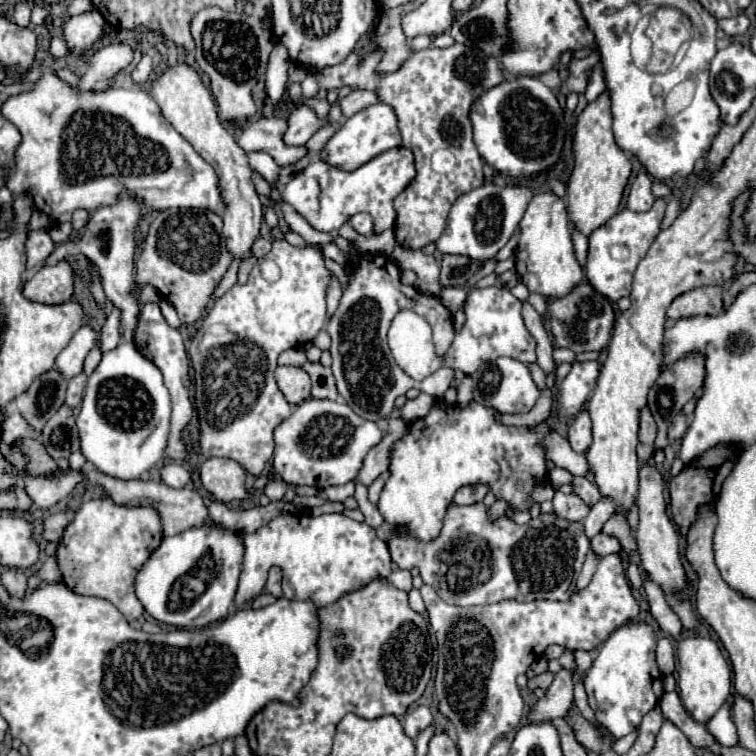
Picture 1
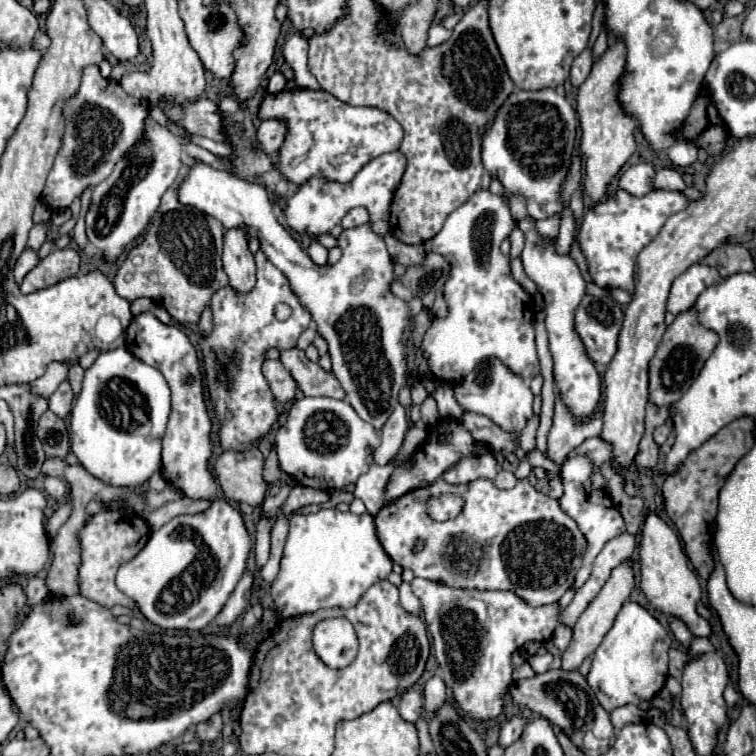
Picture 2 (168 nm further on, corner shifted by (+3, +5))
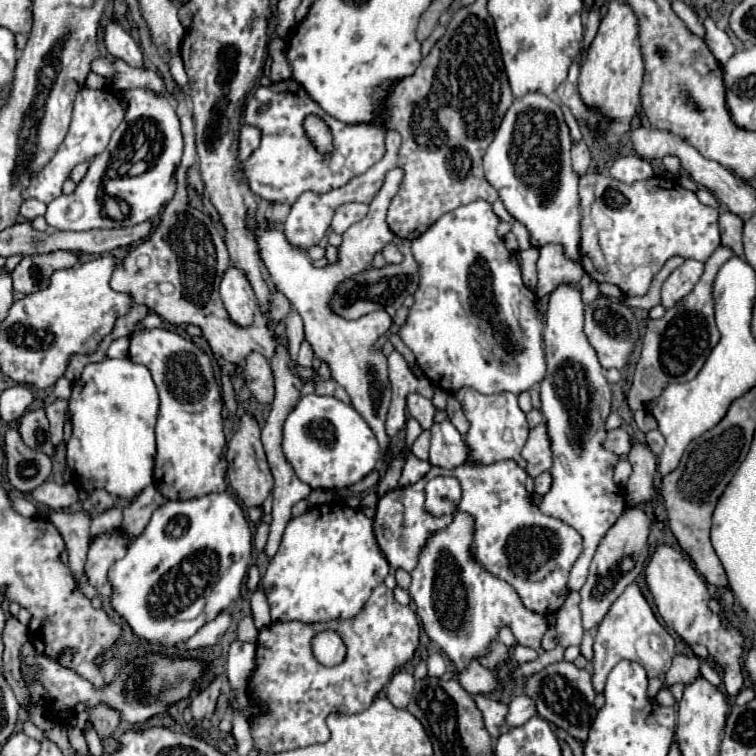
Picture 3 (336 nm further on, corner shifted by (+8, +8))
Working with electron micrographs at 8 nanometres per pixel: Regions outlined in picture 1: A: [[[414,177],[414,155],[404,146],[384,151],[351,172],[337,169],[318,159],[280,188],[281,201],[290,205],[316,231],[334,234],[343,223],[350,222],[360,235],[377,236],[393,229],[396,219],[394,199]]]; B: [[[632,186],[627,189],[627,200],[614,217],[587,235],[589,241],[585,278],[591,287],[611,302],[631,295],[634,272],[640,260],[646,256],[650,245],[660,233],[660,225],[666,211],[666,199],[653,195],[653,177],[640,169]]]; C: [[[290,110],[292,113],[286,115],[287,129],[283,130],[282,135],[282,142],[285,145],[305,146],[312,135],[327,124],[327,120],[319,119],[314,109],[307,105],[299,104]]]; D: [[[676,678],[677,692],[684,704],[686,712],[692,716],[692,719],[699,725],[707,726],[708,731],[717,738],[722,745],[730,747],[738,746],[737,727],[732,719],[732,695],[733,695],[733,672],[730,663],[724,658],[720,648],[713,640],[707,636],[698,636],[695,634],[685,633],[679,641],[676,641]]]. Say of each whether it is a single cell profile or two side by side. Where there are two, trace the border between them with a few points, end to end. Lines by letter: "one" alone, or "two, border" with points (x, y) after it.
A: two, border (349, 221), (356, 212), (365, 211), (371, 217), (373, 234)
B: two, border (656, 198), (648, 210), (635, 211), (624, 207)
C: one
D: two, border (730, 699), (717, 710), (707, 725)

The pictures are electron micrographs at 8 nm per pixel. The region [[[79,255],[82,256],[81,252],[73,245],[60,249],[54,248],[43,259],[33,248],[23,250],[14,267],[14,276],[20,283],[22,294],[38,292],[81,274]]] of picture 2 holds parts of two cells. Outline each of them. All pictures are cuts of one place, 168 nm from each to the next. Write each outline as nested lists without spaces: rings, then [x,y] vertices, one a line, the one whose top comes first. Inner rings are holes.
[[[73,245],[60,249],[54,248],[23,278],[20,283],[22,294],[38,292],[38,290],[49,288],[67,278],[81,274],[79,255],[82,256],[81,252]]]
[[[26,248],[26,250],[23,250],[23,253],[19,256],[14,267],[16,281],[21,283],[26,274],[29,273],[30,270],[33,270],[41,260],[37,250],[33,250],[33,248]]]

